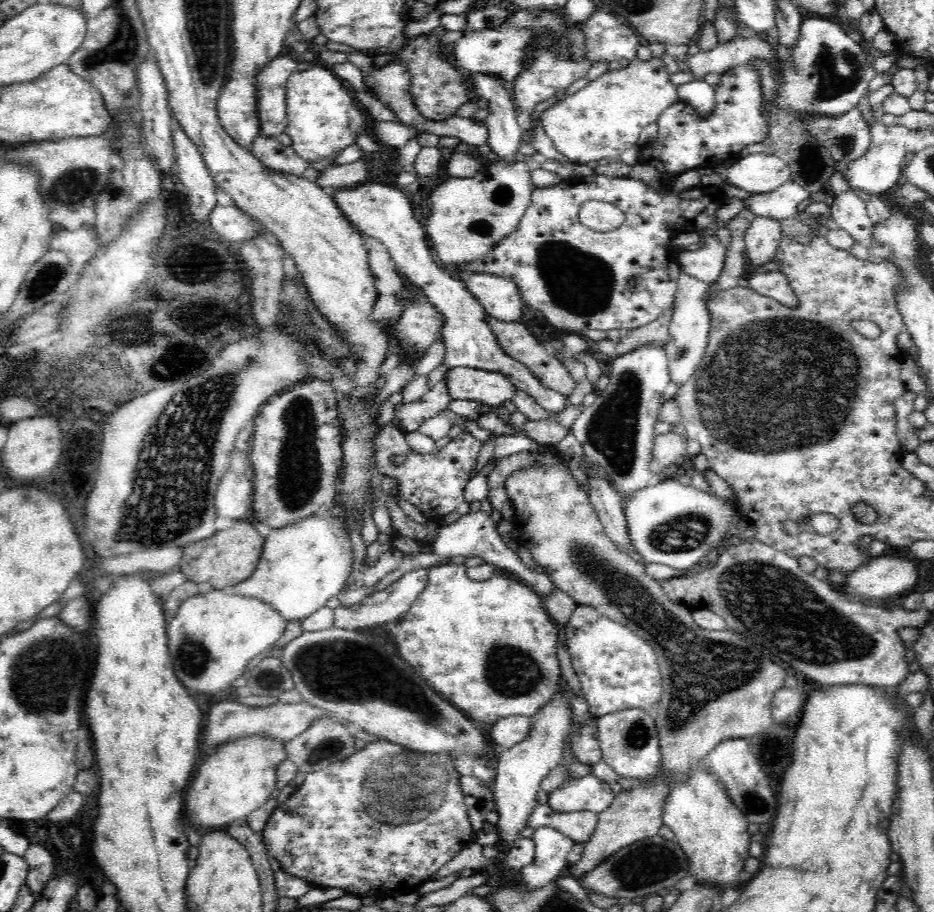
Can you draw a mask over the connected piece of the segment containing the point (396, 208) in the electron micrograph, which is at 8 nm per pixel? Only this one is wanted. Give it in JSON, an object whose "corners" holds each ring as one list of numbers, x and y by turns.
{"corners":[[370,180,368,184,360,184,354,188,340,188,337,189,335,198,336,205,340,207,346,218,352,223,352,229,356,229,358,233,368,235,380,240,386,246,394,259,396,271,400,273,408,285,416,284,422,288,425,296,433,307,443,314,444,324,441,328,441,336,445,343,445,356,442,364,447,366,447,370,454,367,470,367,479,368,482,370,498,371,506,375,510,382,516,386,516,389,526,391,528,395,532,396,546,411,550,413,562,413,567,408,567,397,542,384,542,381,528,369,528,367,519,360,508,356,497,341,497,336,489,322,485,319,485,310,482,303,468,290,468,287,460,279,455,279,448,273,442,271,438,264,432,259,433,251,428,241,425,227,414,216,414,210,410,205,407,196,402,193,398,186,384,185]]}

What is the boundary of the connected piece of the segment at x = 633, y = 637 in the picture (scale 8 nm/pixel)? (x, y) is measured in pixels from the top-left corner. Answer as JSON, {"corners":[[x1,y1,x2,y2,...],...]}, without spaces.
{"corners":[[577,605,572,618,565,628,567,638,567,648,571,656,572,667,578,675,583,696,588,701,588,706,592,715,601,717,605,714,618,712,631,708,652,710,656,707,663,694,663,681,658,667,658,659,650,643,638,636,627,626,618,624,606,618,594,607,588,605]]}

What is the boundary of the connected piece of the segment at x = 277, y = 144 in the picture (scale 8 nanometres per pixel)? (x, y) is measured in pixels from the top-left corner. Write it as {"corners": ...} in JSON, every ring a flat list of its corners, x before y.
{"corners":[[258,134,258,138,250,144,251,153,268,168,276,172,285,172,292,176,304,176,308,163,300,158,292,146,284,146,276,137,268,138]]}

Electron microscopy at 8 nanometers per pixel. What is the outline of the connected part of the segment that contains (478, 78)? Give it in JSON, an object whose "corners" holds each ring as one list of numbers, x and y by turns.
{"corners":[[467,73,469,85,475,95,474,98,486,100,489,110,485,125,488,129,488,146,499,156,499,161,504,163,513,163,517,161,514,154,519,151,521,139,524,137,522,127,518,124,517,113,515,112,514,103,510,98,510,93,504,87,504,79,498,75,490,73]]}

